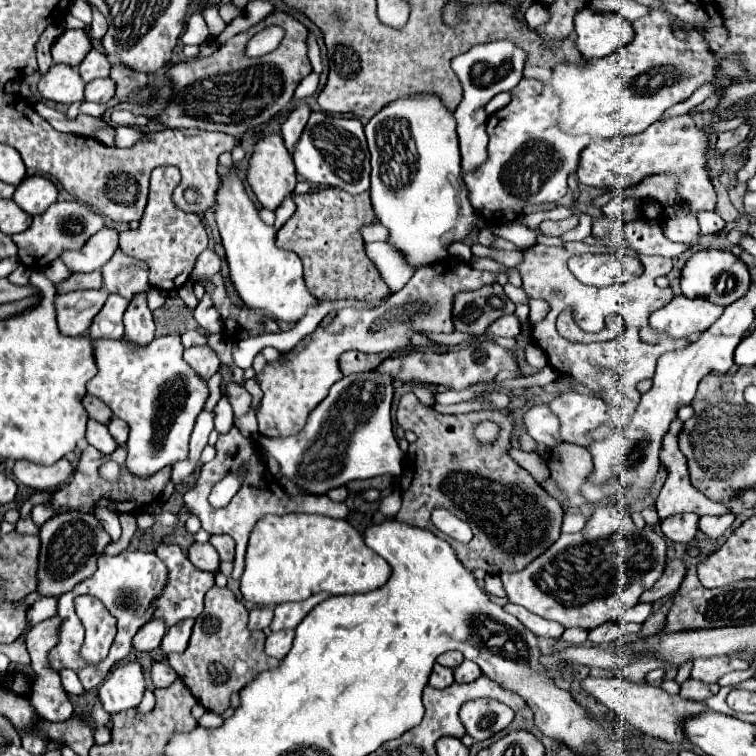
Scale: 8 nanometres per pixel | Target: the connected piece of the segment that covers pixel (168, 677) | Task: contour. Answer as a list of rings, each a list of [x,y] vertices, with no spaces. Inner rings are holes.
[[[157,660],[153,662],[153,666],[151,666],[151,680],[153,680],[153,684],[155,684],[157,688],[169,686],[175,678],[177,678],[177,674],[175,674],[175,670],[173,670],[169,664],[157,662]]]

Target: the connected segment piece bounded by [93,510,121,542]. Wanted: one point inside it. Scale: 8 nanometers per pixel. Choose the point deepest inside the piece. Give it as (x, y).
(109, 519)

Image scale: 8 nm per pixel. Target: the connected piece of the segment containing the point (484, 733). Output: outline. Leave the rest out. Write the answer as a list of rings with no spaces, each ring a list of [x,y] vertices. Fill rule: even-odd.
[[[471,700],[465,702],[459,710],[467,734],[477,742],[487,740],[491,734],[509,726],[513,714],[515,712],[499,700]]]

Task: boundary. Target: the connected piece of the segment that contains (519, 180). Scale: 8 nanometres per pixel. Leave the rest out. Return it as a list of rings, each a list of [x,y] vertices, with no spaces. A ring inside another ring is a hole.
[[[521,80],[519,86],[511,90],[511,102],[487,118],[487,134],[489,134],[487,154],[489,156],[481,168],[465,176],[469,202],[487,224],[501,226],[501,224],[513,222],[521,216],[527,204],[557,202],[559,198],[565,196],[567,174],[577,170],[579,154],[591,142],[591,138],[563,134],[557,126],[557,116],[559,116],[559,98],[555,98],[555,92],[551,90],[551,86],[537,80]]]

